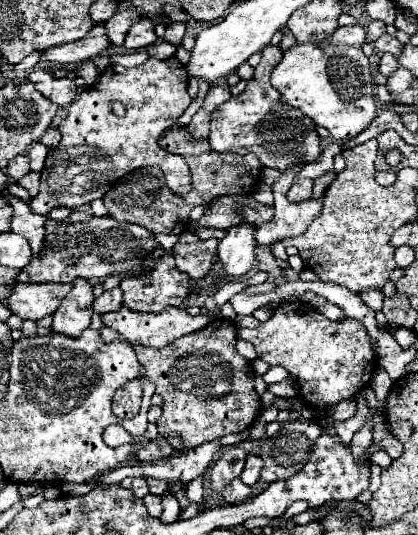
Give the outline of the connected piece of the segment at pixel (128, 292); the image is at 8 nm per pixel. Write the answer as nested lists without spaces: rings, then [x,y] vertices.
[[[163,252],[149,272],[143,272],[139,276],[127,276],[119,284],[119,288],[123,290],[123,306],[133,312],[163,312],[167,306],[181,308],[189,292],[187,286],[189,286],[189,276],[185,276],[175,266],[171,252]]]

